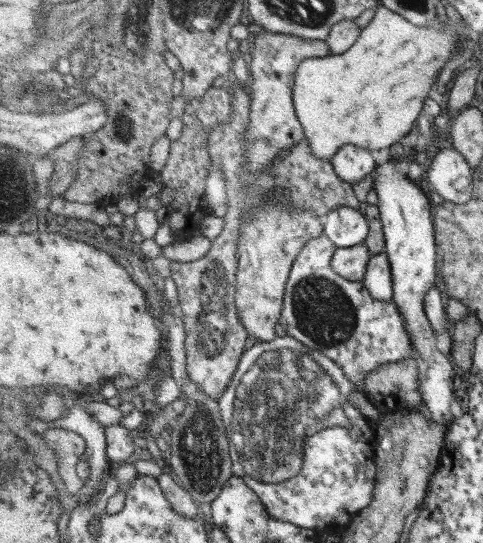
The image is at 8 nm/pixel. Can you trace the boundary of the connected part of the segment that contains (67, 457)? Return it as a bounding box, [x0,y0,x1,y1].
[41,428,87,494]

